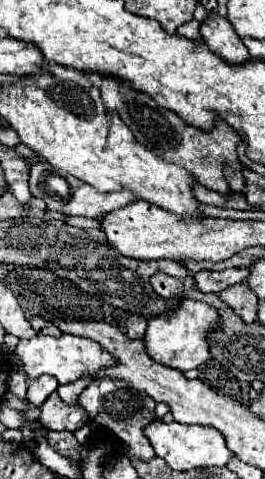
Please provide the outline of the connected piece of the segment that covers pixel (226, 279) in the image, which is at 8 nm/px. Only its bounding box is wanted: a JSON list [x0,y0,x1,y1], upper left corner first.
[193,268,249,292]

